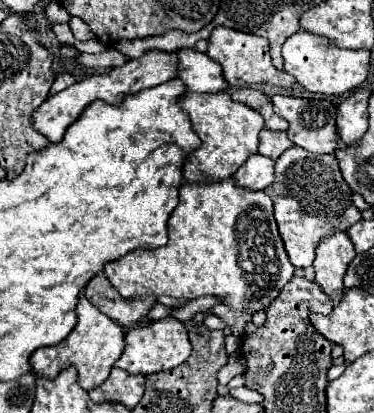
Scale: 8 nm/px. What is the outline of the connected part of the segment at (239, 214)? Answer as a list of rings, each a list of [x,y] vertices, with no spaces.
[[[235,178],[217,182],[185,182],[179,190],[179,204],[169,216],[169,242],[161,248],[137,248],[119,260],[105,264],[103,274],[117,288],[123,298],[131,296],[173,296],[173,298],[199,298],[215,294],[225,298],[225,304],[239,312],[267,310],[271,300],[277,298],[279,290],[293,278],[293,264],[287,258],[283,240],[277,232],[273,216],[273,200],[263,190],[247,190],[235,184]]]

